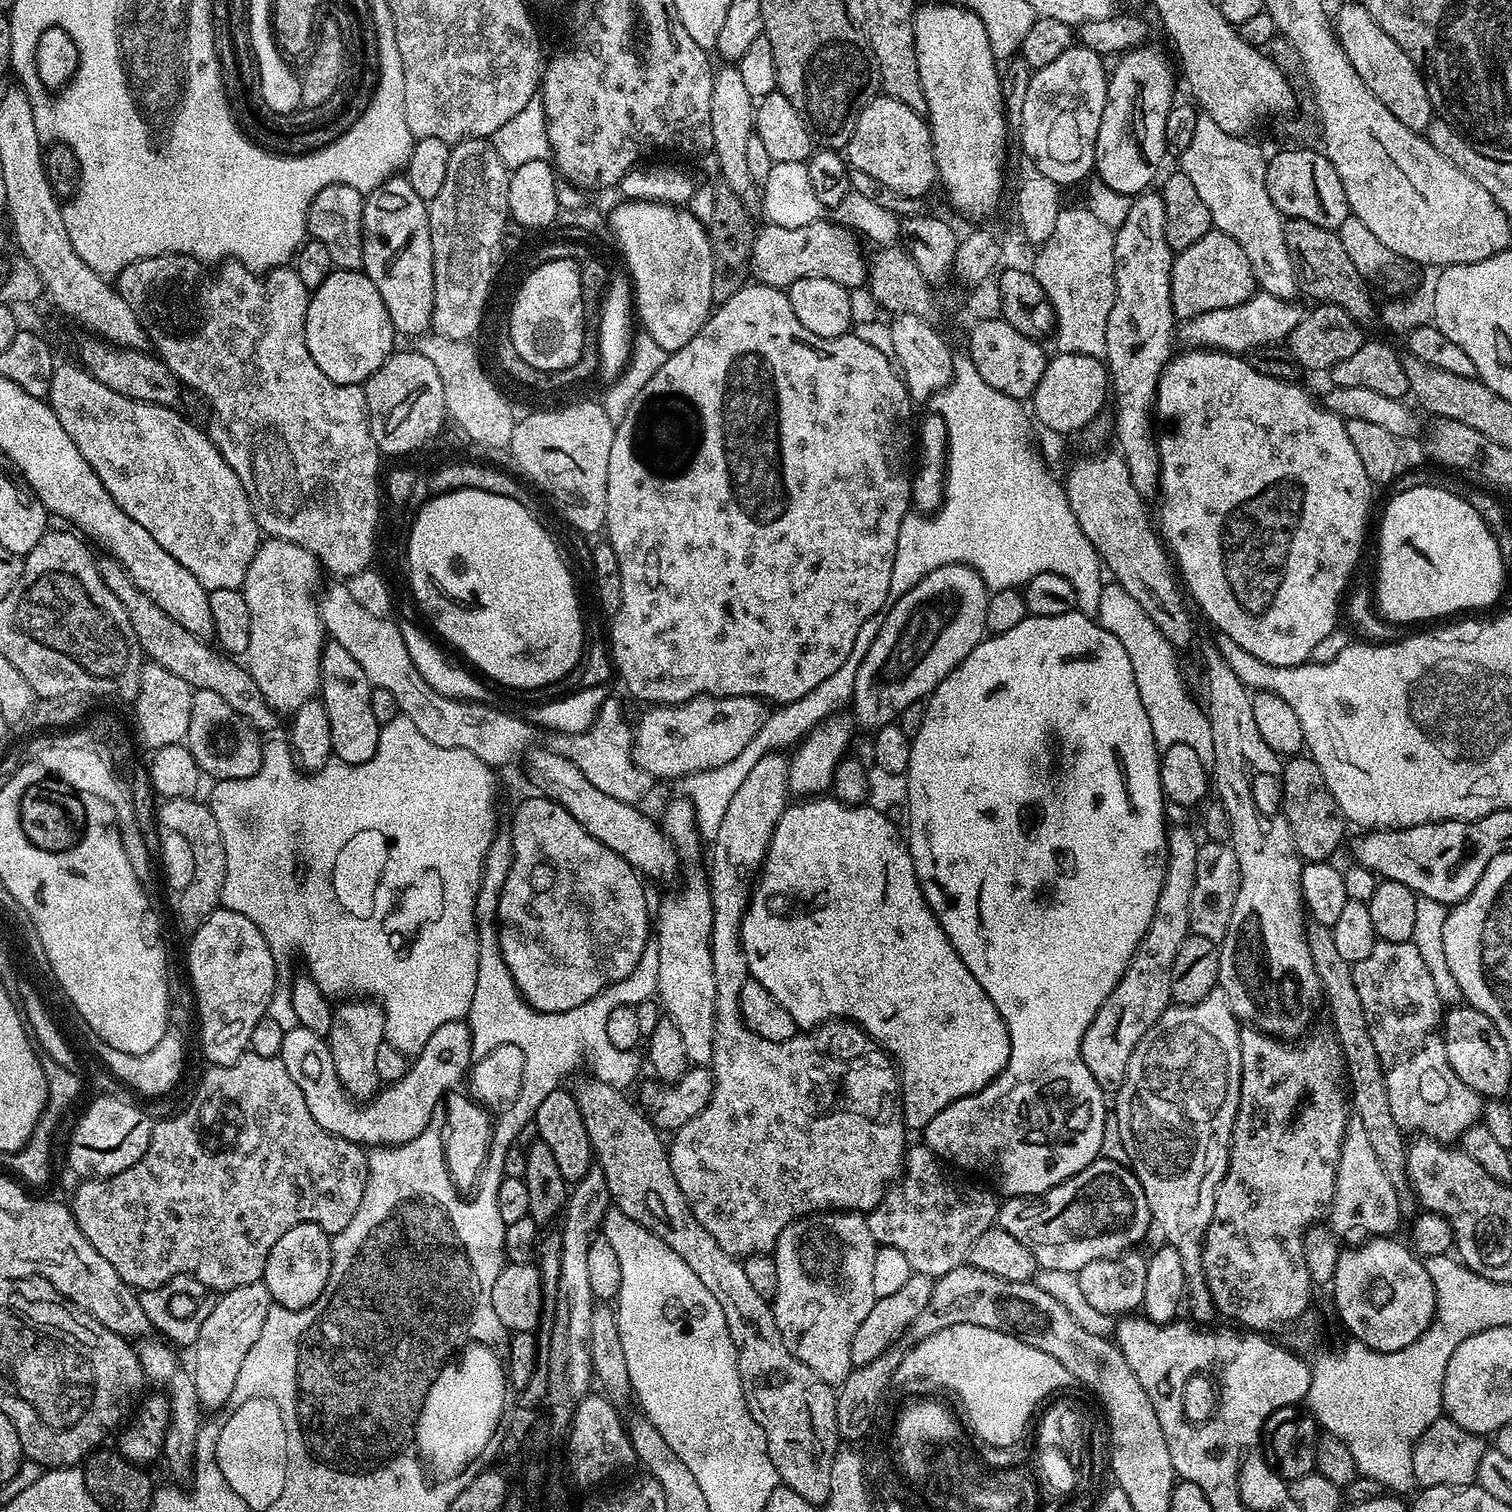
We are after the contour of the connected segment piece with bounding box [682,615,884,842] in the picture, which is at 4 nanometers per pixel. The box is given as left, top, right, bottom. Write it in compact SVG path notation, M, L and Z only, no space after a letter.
M883 615L866 618L866 622L862 622L862 626L858 629L858 638L854 638L854 650L850 650L850 658L846 658L846 662L842 662L842 666L838 666L838 670L834 670L830 678L818 682L818 686L814 686L810 694L802 694L802 698L789 704L779 705L775 710L769 711L766 722L762 722L762 730L758 730L758 734L750 738L750 742L743 748L742 754L738 754L738 758L733 758L724 766L683 777L682 785L684 784L685 790L688 791L685 792L687 799L691 800L694 806L696 828L700 831L701 841L710 842L716 837L718 829L722 827L722 817L730 807L738 786L742 786L742 781L750 775L750 770L758 763L758 758L762 758L767 752L791 749L824 720L851 705L854 678L858 678L858 666L862 658L866 658L866 650L870 650L870 642L878 638L878 630L883 621Z

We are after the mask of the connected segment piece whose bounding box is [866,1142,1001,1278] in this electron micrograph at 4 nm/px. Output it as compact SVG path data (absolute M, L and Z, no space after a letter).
M916 1142L913 1148L911 1145L905 1151L903 1169L882 1202L878 1202L878 1206L867 1213L870 1234L876 1239L877 1245L893 1247L903 1253L913 1273L927 1274L933 1278L950 1274L950 1270L967 1261L970 1246L974 1246L974 1242L978 1242L978 1238L982 1238L982 1234L986 1234L986 1230L997 1223L1001 1205L1001 1201L996 1200L997 1193L991 1187L988 1189L980 1184L971 1184L963 1180L968 1178L955 1174L960 1175L935 1156L923 1142Z

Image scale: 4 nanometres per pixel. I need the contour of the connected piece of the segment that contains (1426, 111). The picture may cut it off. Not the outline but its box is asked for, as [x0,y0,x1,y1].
[1334,2,1434,134]

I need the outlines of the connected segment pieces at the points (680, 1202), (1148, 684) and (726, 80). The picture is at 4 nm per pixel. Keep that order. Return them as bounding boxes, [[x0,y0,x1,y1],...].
[[572,1078,842,1506],[1095,582,1214,769],[710,66,761,206]]

